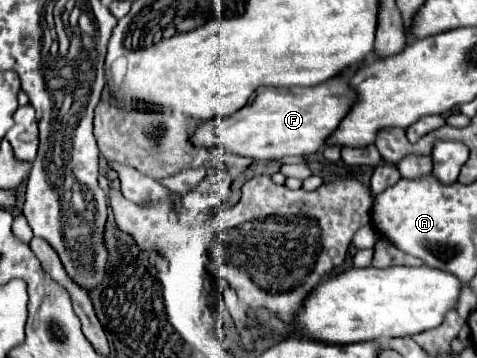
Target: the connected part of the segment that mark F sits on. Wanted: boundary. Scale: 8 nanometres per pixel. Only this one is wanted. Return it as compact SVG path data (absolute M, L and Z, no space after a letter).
M330 79L326 83L320 83L316 87L288 87L288 89L278 89L278 87L258 87L256 93L250 97L250 101L236 111L230 117L218 117L202 123L200 127L194 129L190 141L194 147L204 147L212 149L222 145L228 153L240 155L240 157L250 157L256 161L268 161L268 159L282 159L290 155L312 155L320 151L324 139L338 127L342 117L348 113L350 103L354 103L356 93L348 87L346 79Z

